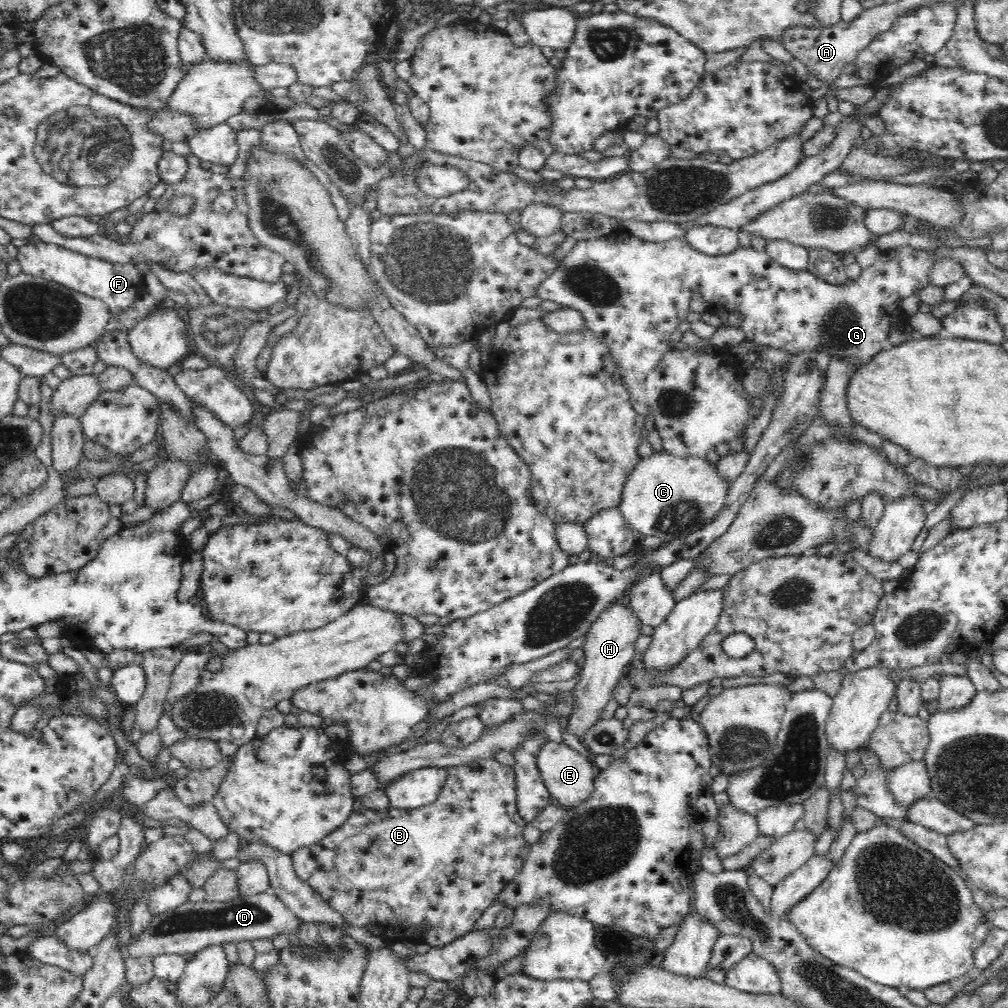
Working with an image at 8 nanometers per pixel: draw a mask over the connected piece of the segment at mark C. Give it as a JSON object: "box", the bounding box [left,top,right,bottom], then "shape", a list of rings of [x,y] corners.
{"box":[619,450,727,543],"shape":[[[664,450],[643,457],[628,476],[621,493],[619,512],[630,531],[643,539],[658,537],[662,543],[683,538],[700,529],[725,504],[727,486],[706,457],[682,458]]]}

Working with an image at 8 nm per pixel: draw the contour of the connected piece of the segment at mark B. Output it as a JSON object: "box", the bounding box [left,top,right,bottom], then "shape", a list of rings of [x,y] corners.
{"box":[291,757,531,947],"shape":[[[480,757],[476,760],[470,760],[466,764],[446,767],[446,780],[440,788],[438,798],[432,804],[409,811],[394,809],[390,806],[381,811],[373,811],[366,806],[355,809],[340,828],[333,830],[318,844],[294,852],[291,856],[294,875],[312,887],[312,890],[316,891],[336,912],[347,918],[353,926],[365,927],[366,929],[381,928],[381,932],[385,932],[386,940],[394,940],[394,936],[398,936],[396,940],[401,942],[407,940],[426,942],[426,947],[451,944],[454,940],[470,933],[477,918],[488,906],[494,903],[494,898],[498,896],[498,892],[502,892],[506,884],[518,874],[525,858],[530,854],[531,844],[528,844],[525,839],[525,828],[528,822],[519,813],[517,798],[515,770],[510,766],[500,764],[494,757]]]}

